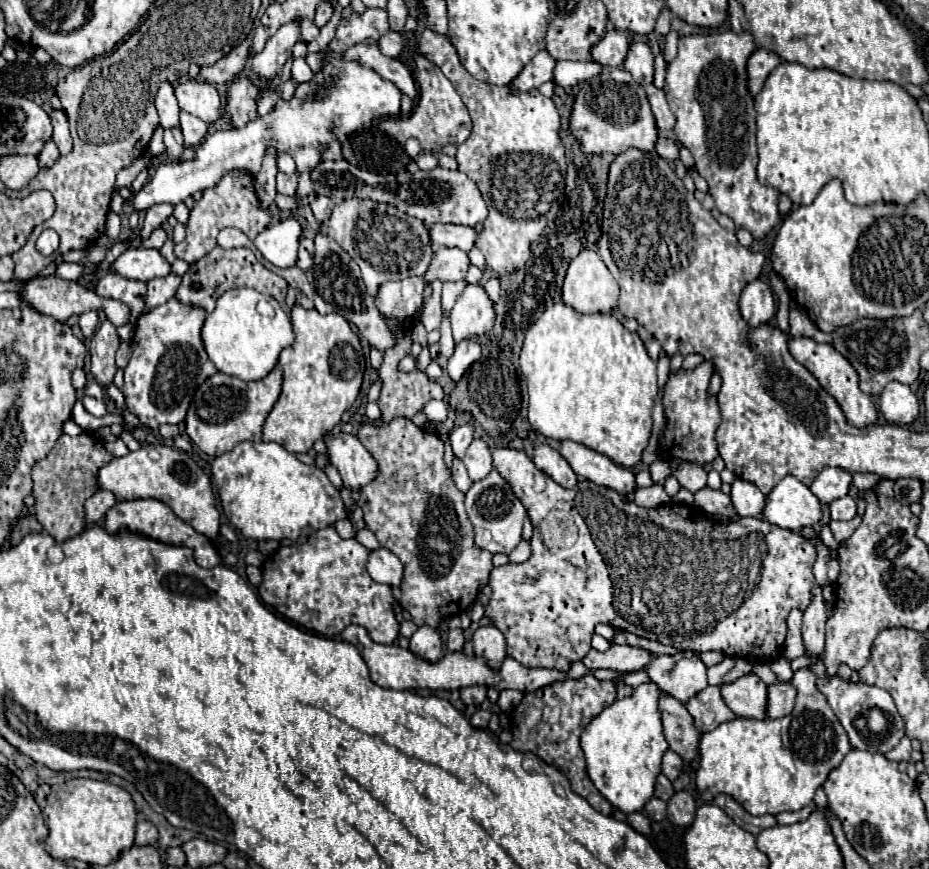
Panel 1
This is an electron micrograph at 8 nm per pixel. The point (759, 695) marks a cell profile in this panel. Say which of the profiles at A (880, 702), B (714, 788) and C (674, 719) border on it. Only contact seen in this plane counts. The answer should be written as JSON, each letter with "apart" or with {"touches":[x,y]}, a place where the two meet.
{"A":"apart","B":{"touches":[751,717]},"C":"apart"}

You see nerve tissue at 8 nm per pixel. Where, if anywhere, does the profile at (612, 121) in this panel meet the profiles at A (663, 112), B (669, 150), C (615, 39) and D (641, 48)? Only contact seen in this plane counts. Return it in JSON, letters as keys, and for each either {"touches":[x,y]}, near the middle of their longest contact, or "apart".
{"A":{"touches":[650,107]},"B":{"touches":[655,143]},"C":{"touches":[614,67]},"D":{"touches":[632,77]}}

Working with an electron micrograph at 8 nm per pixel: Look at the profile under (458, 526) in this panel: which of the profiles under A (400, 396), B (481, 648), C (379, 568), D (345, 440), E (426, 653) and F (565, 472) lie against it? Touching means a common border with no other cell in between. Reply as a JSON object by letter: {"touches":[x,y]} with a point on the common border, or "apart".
{"A":{"touches":[390,421]},"B":"apart","C":{"touches":[399,561]},"D":{"touches":[373,457]},"E":{"touches":[430,626]},"F":"apart"}

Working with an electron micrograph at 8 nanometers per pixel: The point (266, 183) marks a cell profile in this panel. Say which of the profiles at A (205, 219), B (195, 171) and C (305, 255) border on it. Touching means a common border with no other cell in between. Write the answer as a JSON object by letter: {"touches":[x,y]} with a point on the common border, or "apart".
{"A":{"touches":[256,197]},"B":{"touches":[265,156]},"C":"apart"}

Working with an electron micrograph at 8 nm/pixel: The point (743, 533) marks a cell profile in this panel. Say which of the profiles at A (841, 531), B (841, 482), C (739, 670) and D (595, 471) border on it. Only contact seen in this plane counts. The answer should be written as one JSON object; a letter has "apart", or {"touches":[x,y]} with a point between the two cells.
{"A":"apart","B":"apart","C":{"touches":[747,659]},"D":{"touches":[602,485]}}

